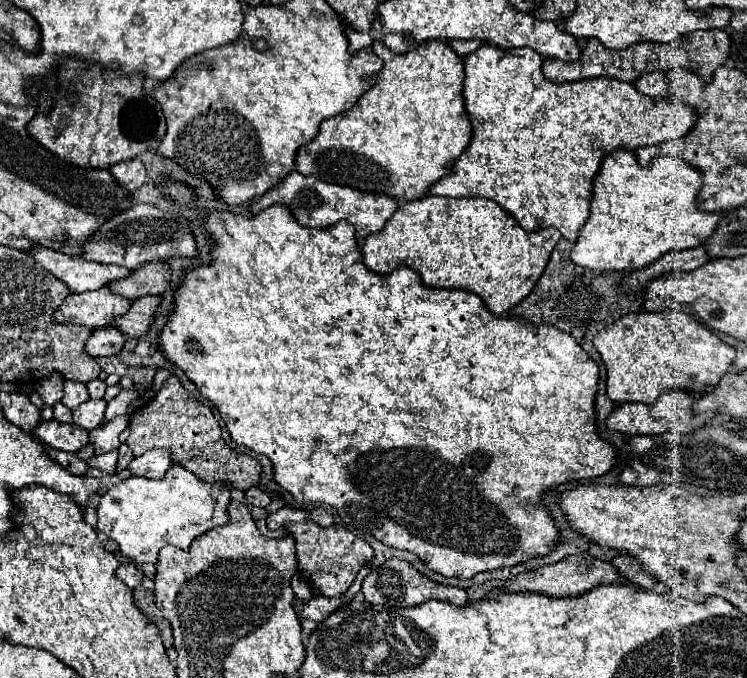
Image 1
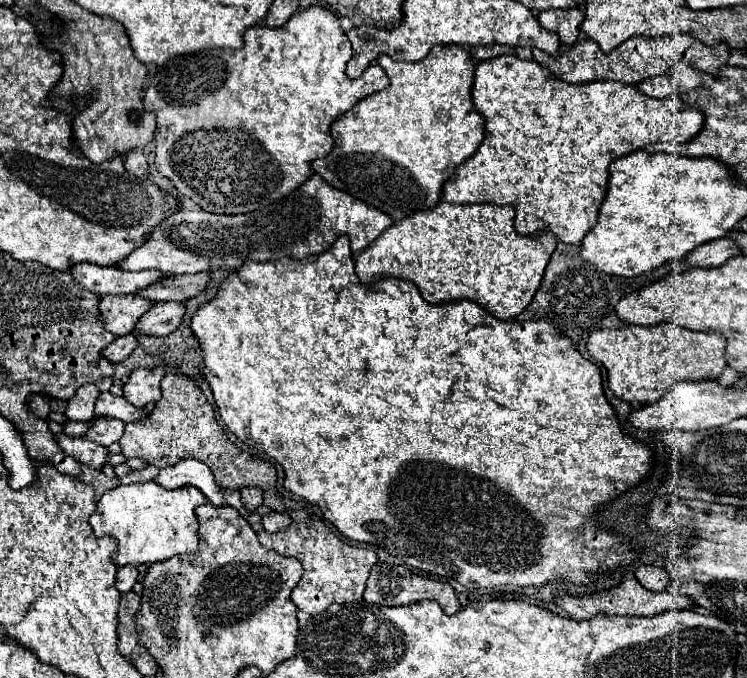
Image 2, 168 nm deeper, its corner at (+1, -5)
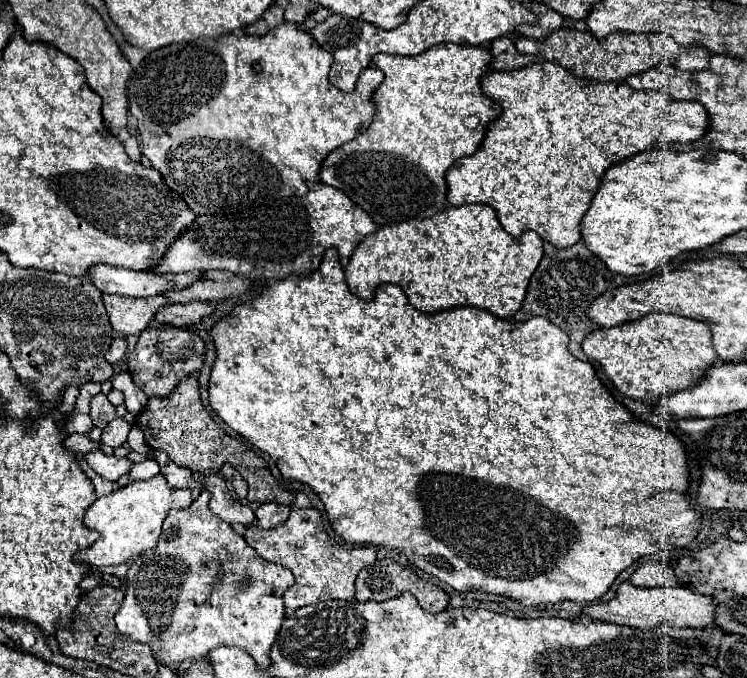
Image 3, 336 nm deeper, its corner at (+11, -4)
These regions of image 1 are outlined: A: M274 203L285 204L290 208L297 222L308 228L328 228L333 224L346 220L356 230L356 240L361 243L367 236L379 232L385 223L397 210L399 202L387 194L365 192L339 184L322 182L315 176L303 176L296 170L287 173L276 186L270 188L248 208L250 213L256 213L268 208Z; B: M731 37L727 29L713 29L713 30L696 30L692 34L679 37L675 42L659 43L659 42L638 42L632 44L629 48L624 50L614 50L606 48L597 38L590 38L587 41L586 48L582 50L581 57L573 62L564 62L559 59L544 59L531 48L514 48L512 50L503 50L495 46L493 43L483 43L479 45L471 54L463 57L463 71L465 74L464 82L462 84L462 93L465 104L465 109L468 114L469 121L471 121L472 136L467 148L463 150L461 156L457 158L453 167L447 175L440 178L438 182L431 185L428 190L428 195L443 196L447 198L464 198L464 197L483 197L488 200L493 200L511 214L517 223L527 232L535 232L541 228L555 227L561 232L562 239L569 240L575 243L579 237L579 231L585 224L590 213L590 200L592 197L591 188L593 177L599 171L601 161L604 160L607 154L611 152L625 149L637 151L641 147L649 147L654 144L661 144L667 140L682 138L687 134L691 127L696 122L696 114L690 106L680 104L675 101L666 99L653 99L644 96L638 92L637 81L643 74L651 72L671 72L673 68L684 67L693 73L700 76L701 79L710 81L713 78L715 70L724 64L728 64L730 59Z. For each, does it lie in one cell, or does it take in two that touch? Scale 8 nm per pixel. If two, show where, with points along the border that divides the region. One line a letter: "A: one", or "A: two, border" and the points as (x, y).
A: one
B: two, border (544, 59), (541, 71), (556, 83), (606, 76), (632, 81), (636, 84)

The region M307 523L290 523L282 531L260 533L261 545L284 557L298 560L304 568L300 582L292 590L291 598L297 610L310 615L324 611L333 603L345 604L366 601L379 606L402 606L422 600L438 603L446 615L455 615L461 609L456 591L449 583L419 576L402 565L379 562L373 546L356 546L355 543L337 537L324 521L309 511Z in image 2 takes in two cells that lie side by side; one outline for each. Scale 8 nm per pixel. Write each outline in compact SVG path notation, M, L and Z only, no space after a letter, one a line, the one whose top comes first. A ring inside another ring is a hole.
M309 511L310 521L307 523L290 523L282 531L260 533L261 545L274 550L284 557L298 560L304 568L300 582L292 590L291 598L297 610L310 615L324 611L333 603L345 604L363 600L366 582L375 563L379 562L373 546L356 546L355 543L337 537L324 521Z
M383 562L375 563L366 582L363 601L373 605L396 607L422 600L431 600L438 603L442 611L448 616L455 615L461 609L461 603L457 599L456 591L449 583L441 582L434 578L424 578L402 565L392 565Z

